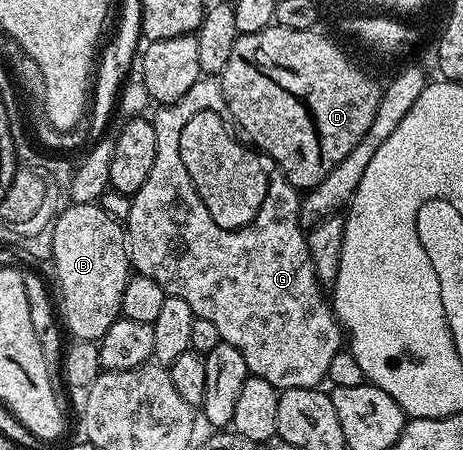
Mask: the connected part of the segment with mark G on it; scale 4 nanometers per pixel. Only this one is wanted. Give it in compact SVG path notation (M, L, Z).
M213 76L202 77L173 105L162 105L157 110L157 118L152 119L157 133L155 164L151 164L147 180L143 180L143 188L132 194L133 203L127 219L127 245L132 269L155 280L168 297L184 300L194 318L211 320L211 324L219 328L221 340L243 352L243 360L252 377L265 378L267 384L279 392L320 387L321 381L324 383L328 379L331 359L343 349L343 327L337 321L311 260L309 239L301 224L302 195L284 174L274 173L269 179L269 193L253 222L238 230L219 228L200 199L179 154L183 126L191 116L204 110L224 116L229 112L221 83Z

